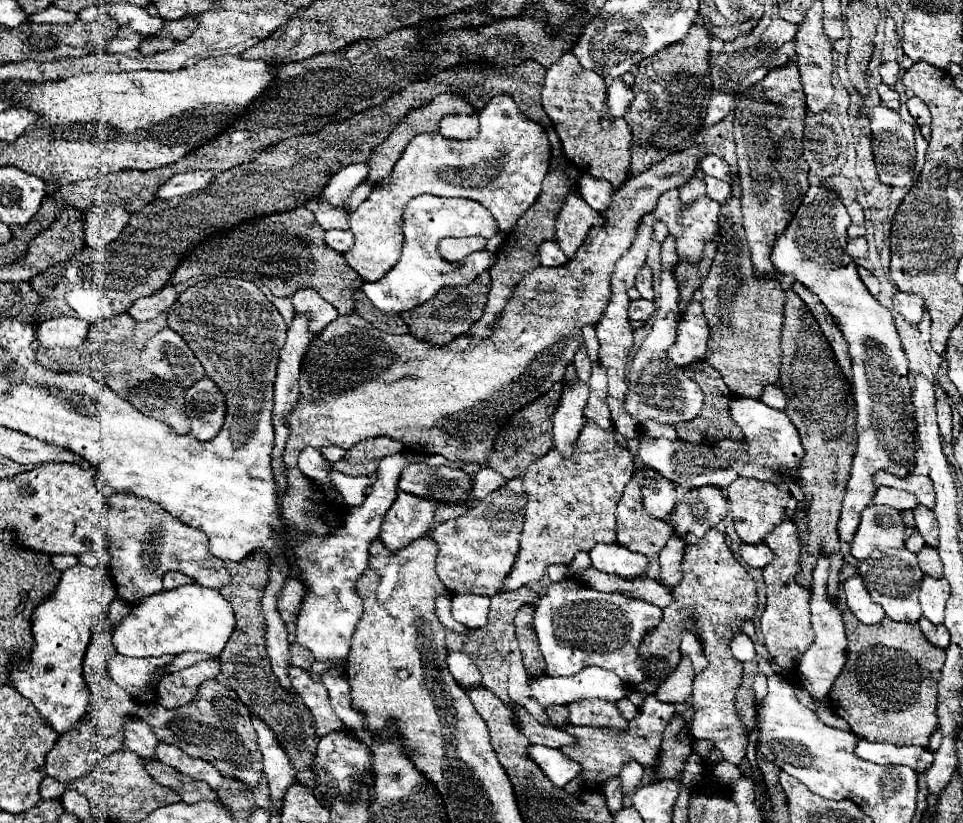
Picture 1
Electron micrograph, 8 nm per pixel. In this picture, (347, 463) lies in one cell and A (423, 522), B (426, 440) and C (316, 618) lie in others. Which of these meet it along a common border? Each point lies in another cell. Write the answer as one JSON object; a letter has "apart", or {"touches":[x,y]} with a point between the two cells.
{"A":"apart","B":{"touches":[379,436]},"C":{"touches":[384,456]}}

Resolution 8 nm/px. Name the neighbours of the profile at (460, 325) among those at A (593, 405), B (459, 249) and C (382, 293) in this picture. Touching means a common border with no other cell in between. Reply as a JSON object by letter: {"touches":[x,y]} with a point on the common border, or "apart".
{"A":"apart","B":"apart","C":{"touches":[440,288]}}

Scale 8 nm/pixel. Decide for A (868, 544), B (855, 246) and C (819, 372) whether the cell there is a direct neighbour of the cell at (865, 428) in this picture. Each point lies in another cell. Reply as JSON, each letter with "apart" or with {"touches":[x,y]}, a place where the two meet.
{"A":{"touches":[858,522]},"B":{"touches":[847,251]},"C":{"touches":[852,458]}}

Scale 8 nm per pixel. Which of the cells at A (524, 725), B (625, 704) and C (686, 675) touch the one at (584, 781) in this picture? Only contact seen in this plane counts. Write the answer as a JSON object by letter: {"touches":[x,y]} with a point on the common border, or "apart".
{"A":{"touches":[569,734]},"B":{"touches":[634,716]},"C":{"touches":[661,701]}}

